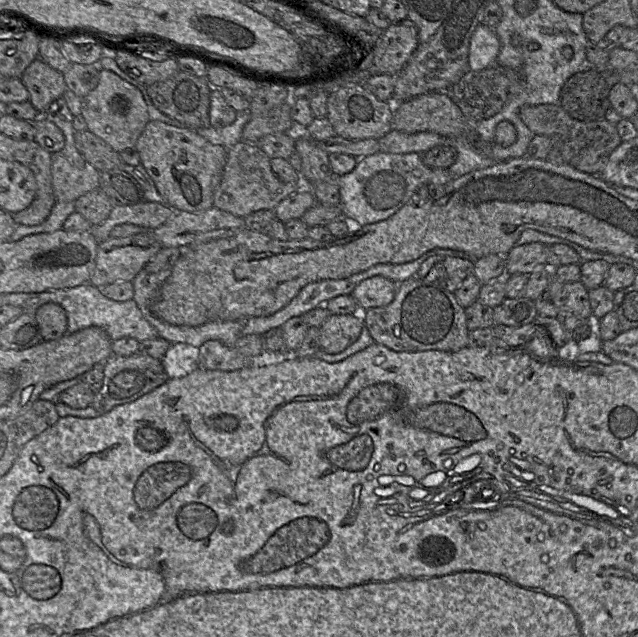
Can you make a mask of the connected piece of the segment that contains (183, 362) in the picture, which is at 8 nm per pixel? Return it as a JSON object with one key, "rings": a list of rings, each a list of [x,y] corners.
{"rings":[[[186,343],[171,344],[161,361],[170,379],[182,378],[199,367],[199,348]]]}

